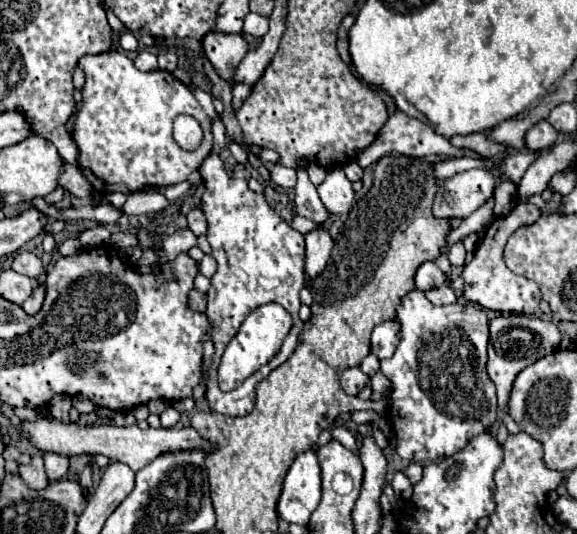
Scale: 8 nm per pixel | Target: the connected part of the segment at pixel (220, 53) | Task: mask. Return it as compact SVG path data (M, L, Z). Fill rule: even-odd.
M210 32L202 44L204 44L204 54L218 72L218 76L228 84L232 84L234 72L248 50L242 34L236 34L236 38L224 38L224 34Z

